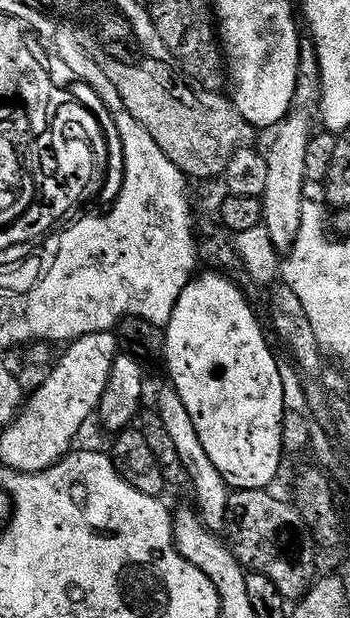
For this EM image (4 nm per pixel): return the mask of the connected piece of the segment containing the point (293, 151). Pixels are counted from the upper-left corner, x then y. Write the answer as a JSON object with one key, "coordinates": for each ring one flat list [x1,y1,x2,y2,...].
{"coordinates":[[292,113,275,132,276,143,267,150,268,178,265,189,260,196,263,210,263,224,267,233,280,253,289,252,300,231,303,218,303,203,306,200,304,185,306,183,306,163,310,147,310,123,302,115]]}

